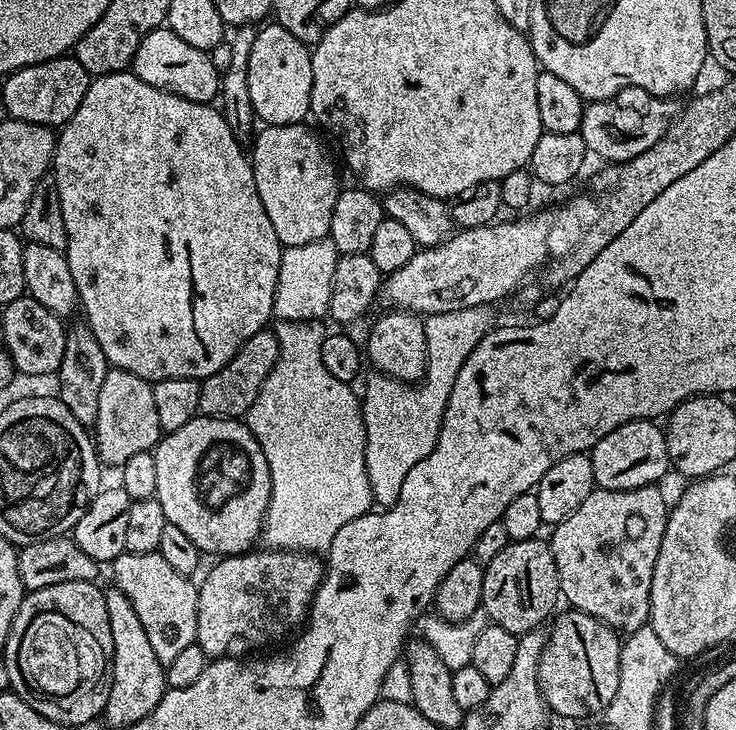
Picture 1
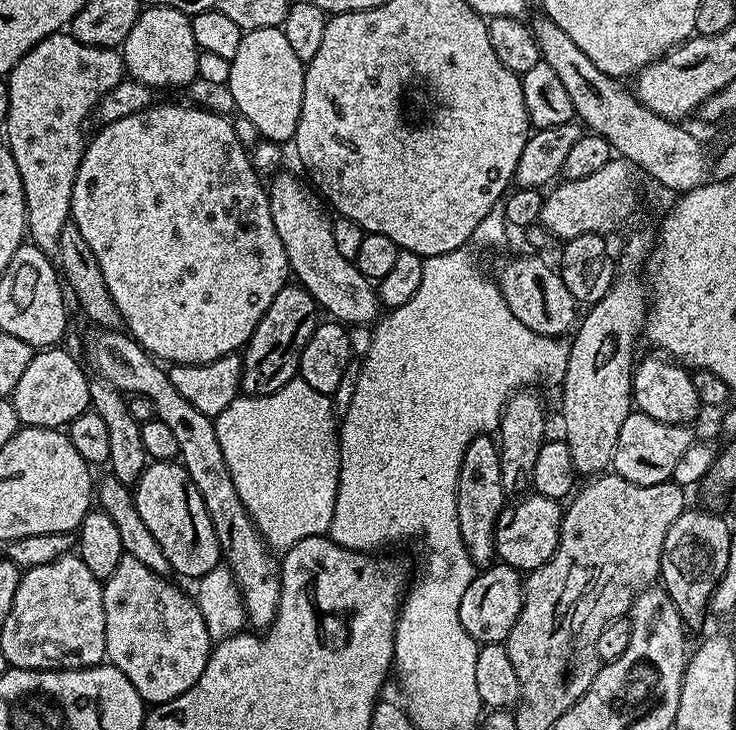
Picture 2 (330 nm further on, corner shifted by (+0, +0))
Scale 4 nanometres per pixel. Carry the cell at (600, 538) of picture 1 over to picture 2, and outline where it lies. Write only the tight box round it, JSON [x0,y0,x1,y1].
[496,494,562,574]

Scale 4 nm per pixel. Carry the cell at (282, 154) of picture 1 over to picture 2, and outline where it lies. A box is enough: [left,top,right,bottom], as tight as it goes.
[267,171,382,326]

